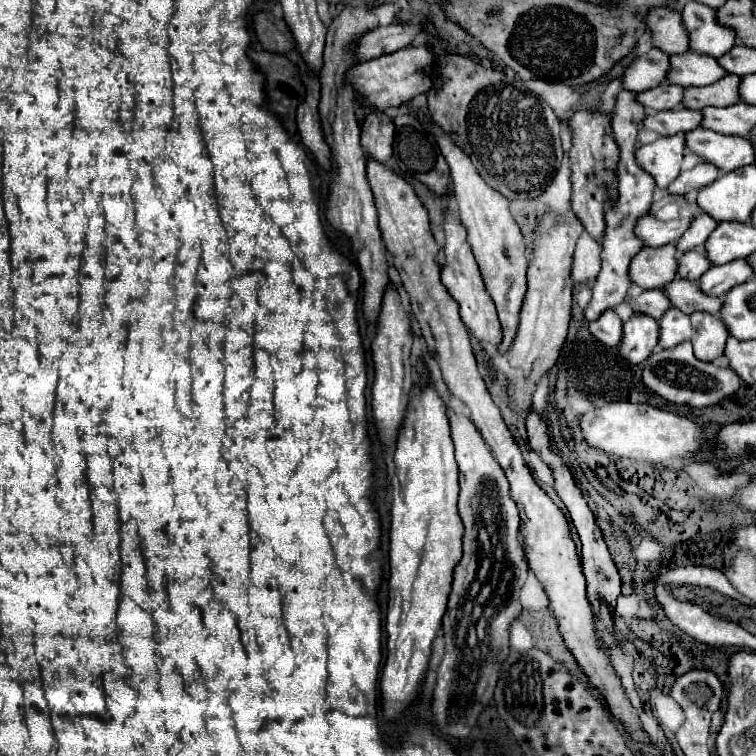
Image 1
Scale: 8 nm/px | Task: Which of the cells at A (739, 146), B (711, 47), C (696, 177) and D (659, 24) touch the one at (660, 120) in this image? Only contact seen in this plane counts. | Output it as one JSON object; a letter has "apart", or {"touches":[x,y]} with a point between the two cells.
{"A":{"touches":[692,130]},"B":"apart","C":"apart","D":"apart"}

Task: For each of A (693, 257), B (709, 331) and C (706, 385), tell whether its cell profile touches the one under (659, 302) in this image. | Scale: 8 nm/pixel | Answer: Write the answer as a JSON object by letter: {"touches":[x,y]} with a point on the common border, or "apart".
{"A":"apart","B":"apart","C":"apart"}

